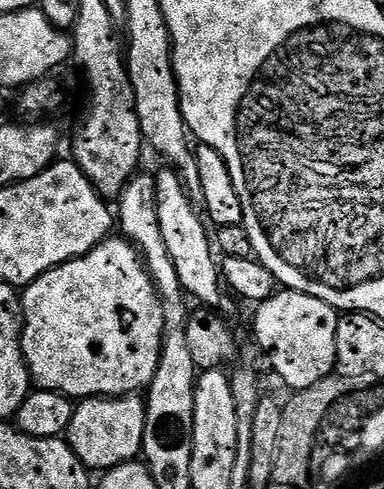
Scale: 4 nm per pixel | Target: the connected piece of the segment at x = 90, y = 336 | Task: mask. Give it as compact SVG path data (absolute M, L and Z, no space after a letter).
M109 236L91 250L86 256L70 260L66 264L56 266L50 272L38 276L22 294L22 329L20 343L24 359L28 365L31 381L41 390L53 390L55 394L65 394L73 400L86 398L118 398L132 396L137 392L147 391L148 385L154 380L154 372L158 372L160 349L164 344L164 303L156 292L156 285L148 274L148 267L144 265L139 250L123 236Z

